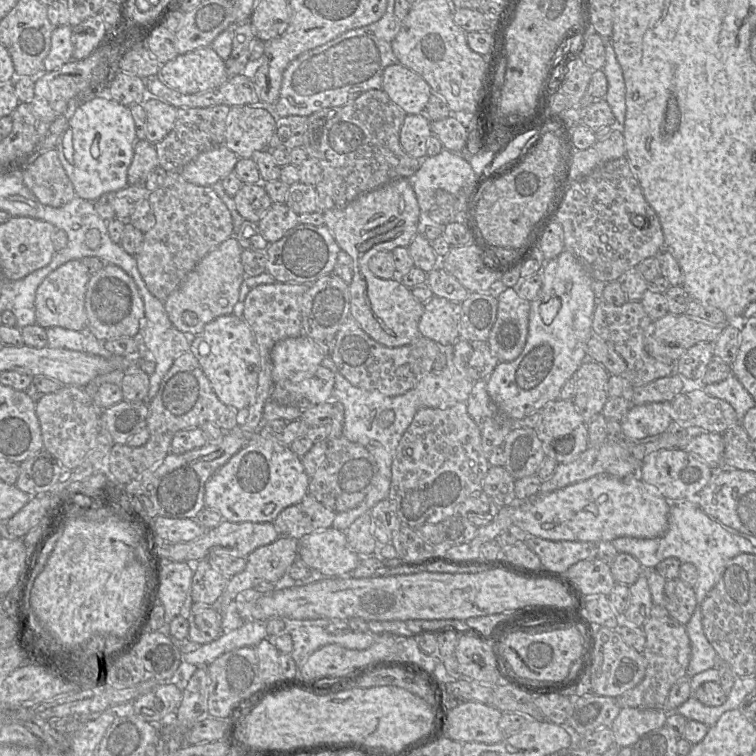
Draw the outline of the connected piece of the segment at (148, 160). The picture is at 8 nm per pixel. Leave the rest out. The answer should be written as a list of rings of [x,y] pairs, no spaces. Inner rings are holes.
[[[147,139],[136,140],[133,159],[127,172],[127,186],[144,186],[148,175],[157,166],[155,144]]]

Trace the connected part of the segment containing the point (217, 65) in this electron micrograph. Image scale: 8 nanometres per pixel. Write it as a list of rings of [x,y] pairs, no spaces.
[[[211,46],[178,54],[161,66],[158,76],[166,85],[183,94],[206,92],[229,79],[225,61]]]

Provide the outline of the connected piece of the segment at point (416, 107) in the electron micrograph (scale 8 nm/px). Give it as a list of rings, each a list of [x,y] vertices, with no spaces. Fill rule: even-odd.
[[[400,63],[384,70],[382,89],[406,115],[425,113],[432,95],[423,77]]]

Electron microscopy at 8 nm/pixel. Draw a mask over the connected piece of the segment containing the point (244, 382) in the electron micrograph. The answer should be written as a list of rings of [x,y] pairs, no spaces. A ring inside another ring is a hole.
[[[224,315],[206,324],[203,332],[191,342],[190,352],[197,359],[221,402],[237,410],[248,409],[253,404],[258,385],[260,355],[254,335],[242,317]],[[200,342],[206,342],[210,347],[206,355],[198,352]]]

